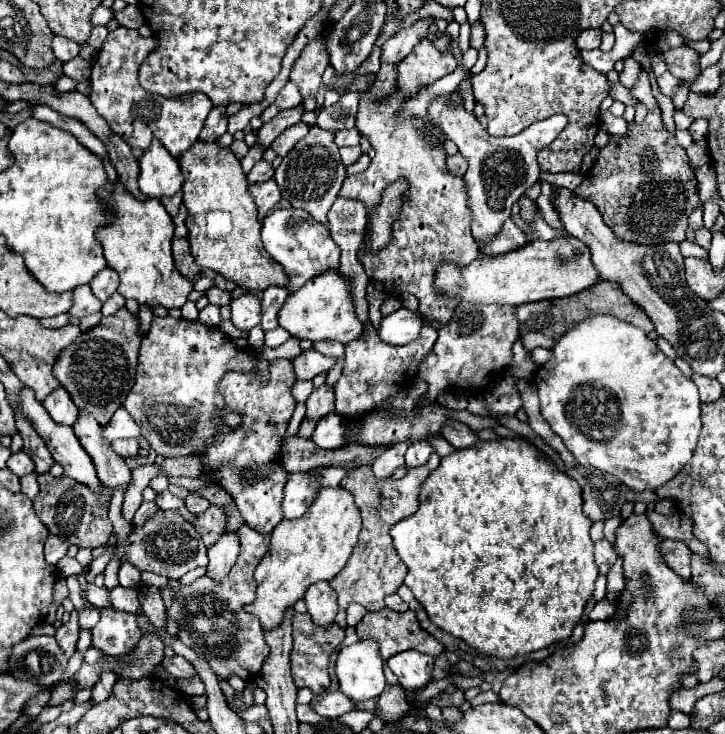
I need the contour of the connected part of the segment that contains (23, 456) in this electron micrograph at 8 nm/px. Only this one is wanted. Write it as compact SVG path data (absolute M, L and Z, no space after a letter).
M18 451L18 453L14 453L14 455L8 459L8 469L10 469L14 475L22 477L22 475L28 475L28 473L34 471L34 461L30 459L30 455L28 455L26 451Z

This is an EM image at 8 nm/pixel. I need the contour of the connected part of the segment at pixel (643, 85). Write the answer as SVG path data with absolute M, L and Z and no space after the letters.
M642 71L636 87L632 89L632 95L636 95L638 101L642 101L650 111L660 109L658 103L656 103L656 99L654 99L654 95L652 95L652 91L650 91L650 81L648 81L648 73L646 71Z

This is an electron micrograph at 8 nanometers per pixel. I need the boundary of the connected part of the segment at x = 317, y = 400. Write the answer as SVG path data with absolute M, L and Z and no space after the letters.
M322 385L320 389L314 389L312 395L308 397L308 401L306 401L306 415L304 415L304 421L302 421L300 429L298 429L298 437L308 439L314 433L316 423L324 415L334 411L332 403L334 403L334 391L330 387Z

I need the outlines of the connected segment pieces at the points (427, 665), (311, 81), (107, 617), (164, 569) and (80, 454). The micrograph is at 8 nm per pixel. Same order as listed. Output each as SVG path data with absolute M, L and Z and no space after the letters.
M404 651L392 655L388 659L388 667L398 677L402 689L422 689L432 679L434 657L418 651Z
M320 35L318 39L310 41L304 47L302 55L298 57L296 65L290 71L290 81L300 87L302 97L316 95L326 67L328 67L328 51L324 47L324 35Z
M102 609L100 615L100 623L92 629L92 645L112 657L130 653L140 641L136 615L114 609Z
M158 511L144 527L134 527L122 547L116 547L114 557L128 559L140 571L152 571L170 579L180 579L184 573L208 563L206 547L200 543L198 531L178 511Z
M24 387L24 391L20 391L20 395L22 395L22 397L20 397L20 399L22 399L22 401L20 401L20 411L34 423L38 435L44 439L46 447L50 449L54 461L64 467L64 475L68 475L68 477L72 477L72 479L76 479L76 481L80 481L80 483L92 487L92 489L100 489L102 483L100 483L100 479L96 479L96 469L92 467L92 459L90 459L90 455L84 451L84 447L80 445L80 441L76 439L74 429L68 427L68 425L60 425L60 423L52 421L52 417L48 415L48 411L36 401L36 397L32 395L32 391L28 391L26 387Z

